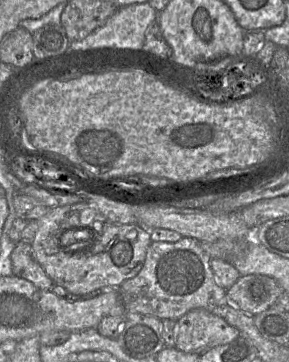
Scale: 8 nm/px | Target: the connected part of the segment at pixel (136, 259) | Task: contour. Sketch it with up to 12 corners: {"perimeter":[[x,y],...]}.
{"perimeter":[[73,212],[37,220],[31,243],[54,284],[75,295],[117,289],[143,267],[152,242],[139,224],[104,221],[66,252],[59,232]]}

